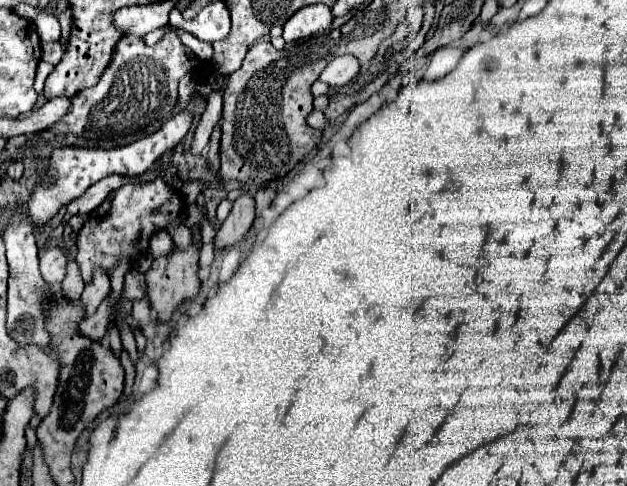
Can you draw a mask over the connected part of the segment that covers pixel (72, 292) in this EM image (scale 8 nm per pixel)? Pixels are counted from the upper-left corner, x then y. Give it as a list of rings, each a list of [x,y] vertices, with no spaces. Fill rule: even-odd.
[[[69,259],[69,267],[67,267],[67,277],[61,285],[61,295],[69,301],[79,301],[81,293],[83,293],[83,279],[79,275],[79,269],[77,269],[77,263],[73,259]]]

